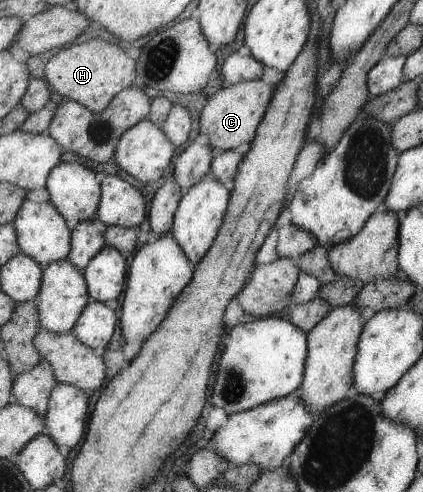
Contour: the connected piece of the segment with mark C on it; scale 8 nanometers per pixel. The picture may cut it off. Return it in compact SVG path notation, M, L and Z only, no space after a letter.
M262 80L239 82L217 91L209 99L200 115L199 139L209 144L216 153L248 148L258 133L259 124L266 117L271 100L274 98L276 85L267 85Z

